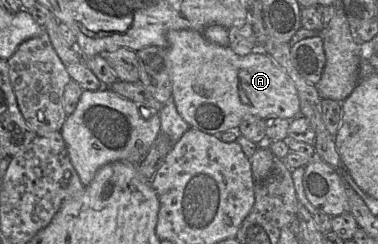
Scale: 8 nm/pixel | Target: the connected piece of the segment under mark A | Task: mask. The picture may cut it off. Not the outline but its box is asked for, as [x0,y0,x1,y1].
[167,32,300,133]

